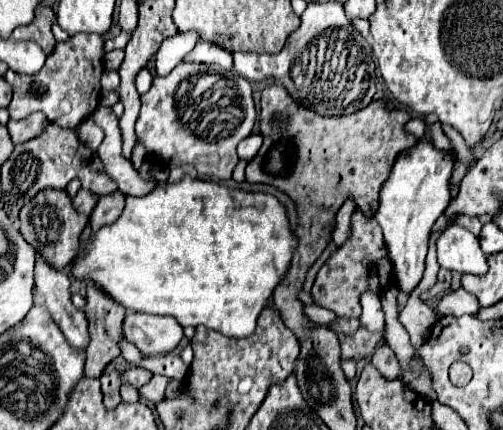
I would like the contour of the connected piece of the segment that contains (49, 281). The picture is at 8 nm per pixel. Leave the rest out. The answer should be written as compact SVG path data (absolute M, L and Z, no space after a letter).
M39 253L35 261L35 289L45 299L45 305L53 319L59 323L65 339L77 347L85 349L89 343L89 331L85 313L81 309L75 309L71 303L71 291L69 291L69 277L63 271L53 269Z

